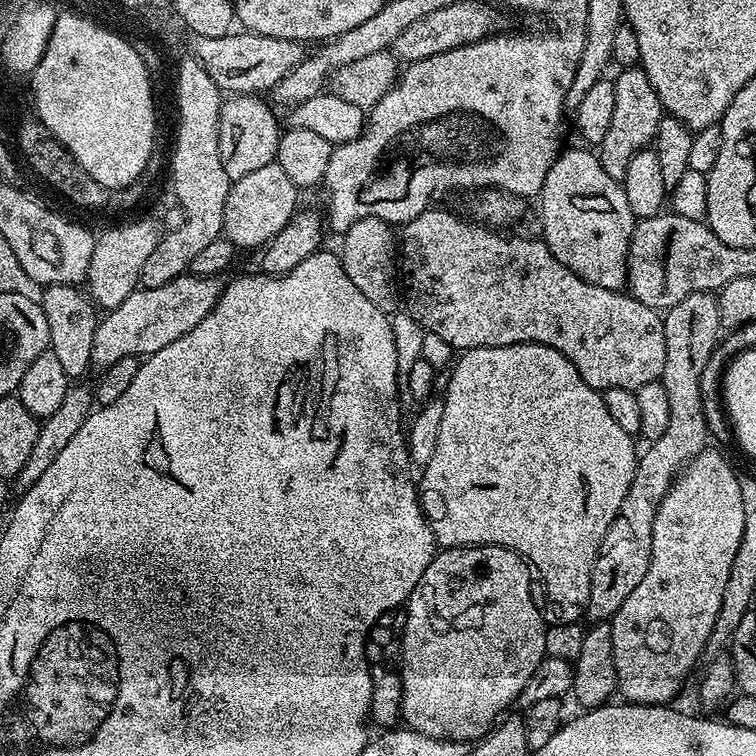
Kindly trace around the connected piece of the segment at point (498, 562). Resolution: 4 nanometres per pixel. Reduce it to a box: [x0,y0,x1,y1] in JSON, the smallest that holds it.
[402,544,546,742]

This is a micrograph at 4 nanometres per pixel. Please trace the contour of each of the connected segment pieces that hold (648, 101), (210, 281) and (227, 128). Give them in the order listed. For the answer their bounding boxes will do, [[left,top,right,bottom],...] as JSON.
[[598,66,666,182],[92,274,222,370],[218,94,282,181]]

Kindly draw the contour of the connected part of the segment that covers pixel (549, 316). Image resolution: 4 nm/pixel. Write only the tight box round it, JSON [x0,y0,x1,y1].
[398,206,662,392]

